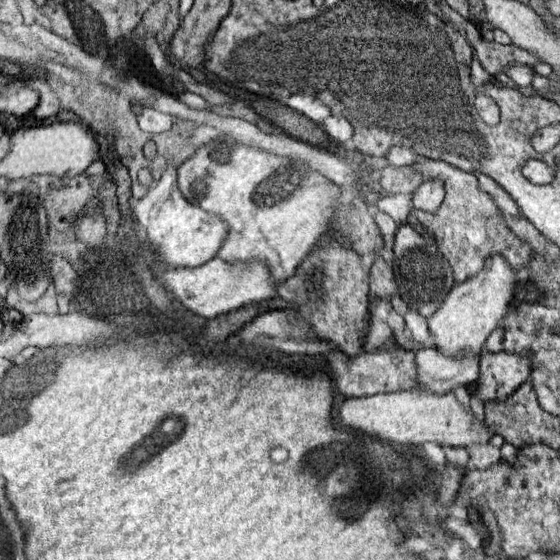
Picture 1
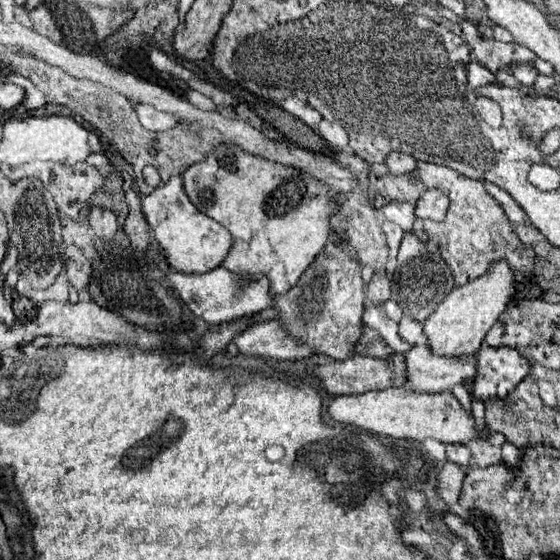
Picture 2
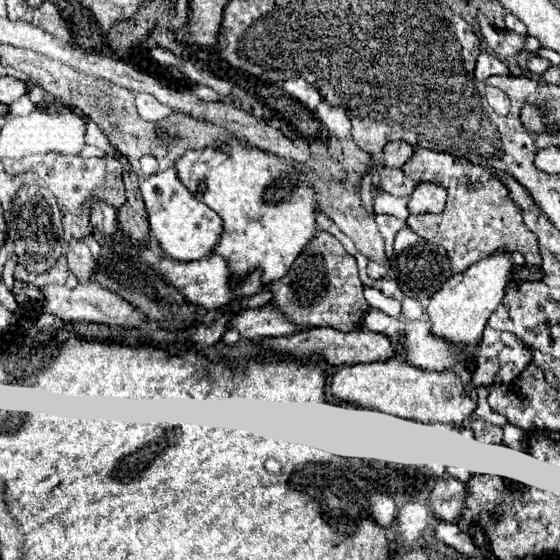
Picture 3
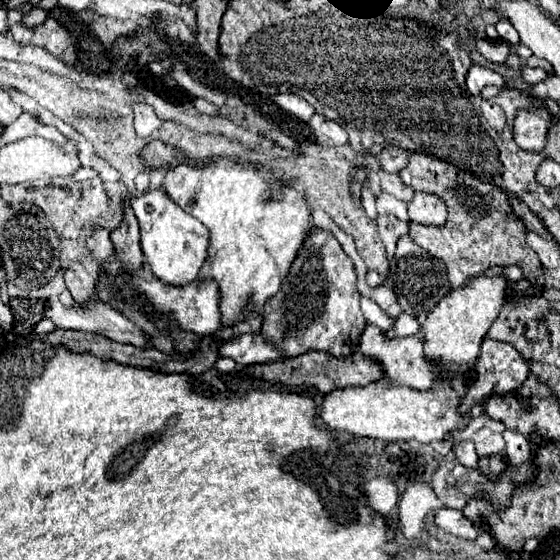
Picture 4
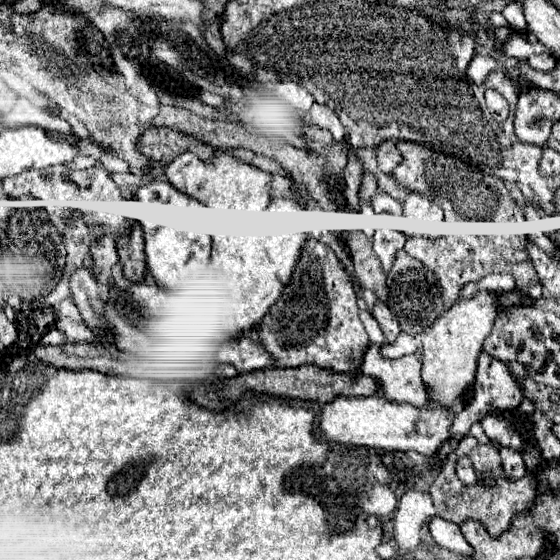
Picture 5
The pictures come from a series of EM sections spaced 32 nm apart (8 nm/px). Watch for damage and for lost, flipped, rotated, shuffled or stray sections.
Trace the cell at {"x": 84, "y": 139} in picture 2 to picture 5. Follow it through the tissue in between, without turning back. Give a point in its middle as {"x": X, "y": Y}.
{"x": 29, "y": 148}

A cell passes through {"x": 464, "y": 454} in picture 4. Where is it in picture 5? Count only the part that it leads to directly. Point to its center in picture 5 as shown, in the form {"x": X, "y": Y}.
{"x": 467, "y": 475}

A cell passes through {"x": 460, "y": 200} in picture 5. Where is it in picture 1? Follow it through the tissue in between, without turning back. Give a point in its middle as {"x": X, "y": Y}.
{"x": 468, "y": 225}

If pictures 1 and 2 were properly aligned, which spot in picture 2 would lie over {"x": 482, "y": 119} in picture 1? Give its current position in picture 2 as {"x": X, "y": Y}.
{"x": 484, "y": 121}

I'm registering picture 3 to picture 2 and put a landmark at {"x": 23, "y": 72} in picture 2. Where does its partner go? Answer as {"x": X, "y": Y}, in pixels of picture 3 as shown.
{"x": 27, "y": 66}

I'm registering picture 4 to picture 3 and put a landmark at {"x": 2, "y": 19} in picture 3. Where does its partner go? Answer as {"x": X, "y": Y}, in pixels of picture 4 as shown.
{"x": 4, "y": 34}

